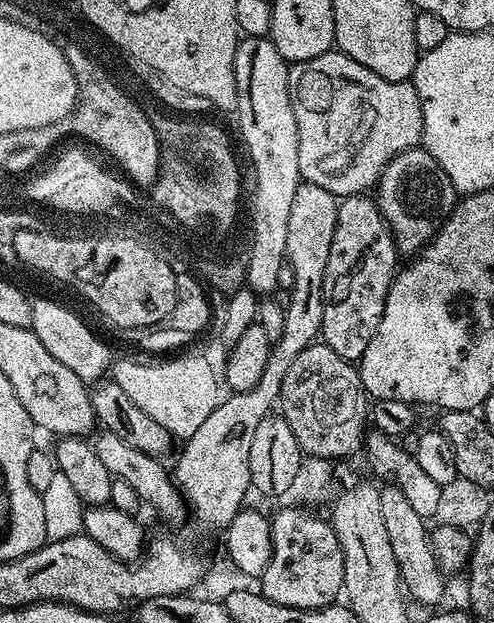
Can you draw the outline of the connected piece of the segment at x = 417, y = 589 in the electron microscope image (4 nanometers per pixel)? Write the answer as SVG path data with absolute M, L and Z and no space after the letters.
M396 485L388 486L380 488L379 505L383 512L383 525L391 541L391 553L395 553L395 561L399 566L404 588L412 598L414 595L421 603L440 604L446 598L447 580L445 581L446 576L441 566L437 564L431 542L431 531L430 528L425 528L428 527L427 520L419 517L419 513L415 513L407 497L403 497L403 493Z

